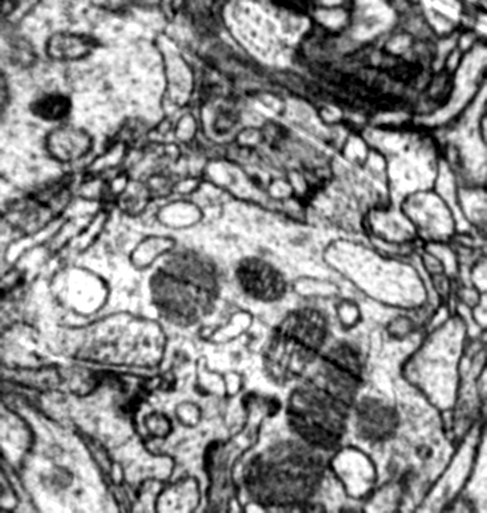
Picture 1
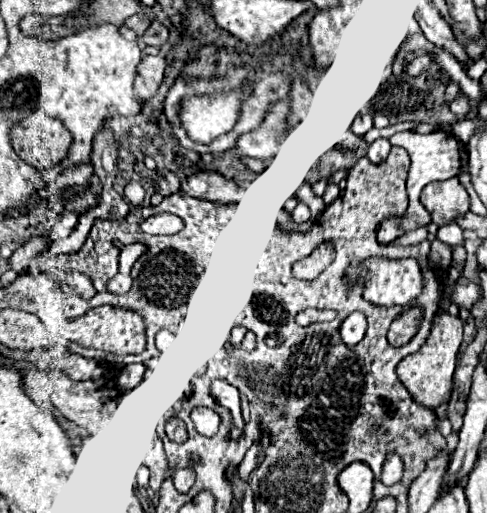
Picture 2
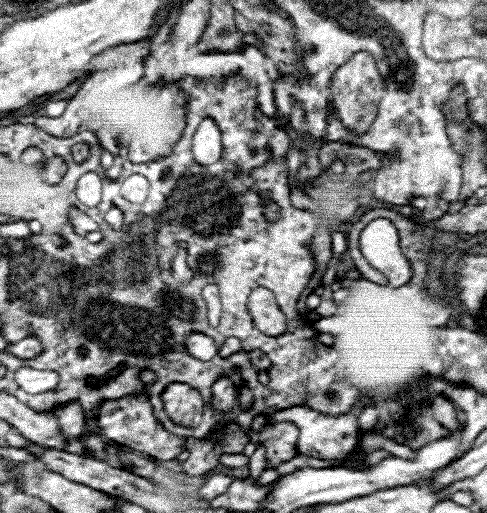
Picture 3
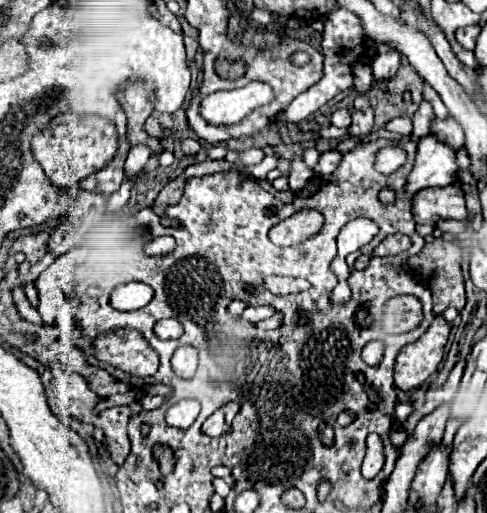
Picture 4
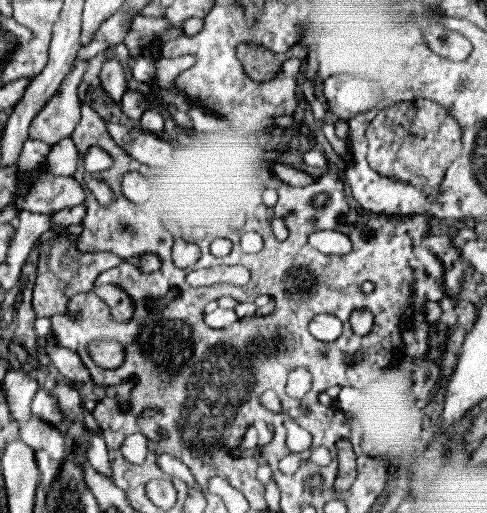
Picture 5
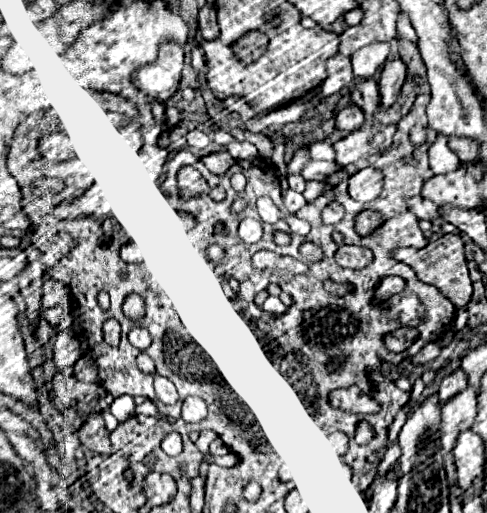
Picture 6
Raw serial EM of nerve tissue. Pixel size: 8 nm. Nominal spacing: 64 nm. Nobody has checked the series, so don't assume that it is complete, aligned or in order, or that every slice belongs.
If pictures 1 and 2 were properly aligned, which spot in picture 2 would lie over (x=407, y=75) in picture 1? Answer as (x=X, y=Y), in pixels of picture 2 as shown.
(x=431, y=89)

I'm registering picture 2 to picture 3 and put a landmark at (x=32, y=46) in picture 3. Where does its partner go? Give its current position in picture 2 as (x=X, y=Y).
(x=15, y=459)

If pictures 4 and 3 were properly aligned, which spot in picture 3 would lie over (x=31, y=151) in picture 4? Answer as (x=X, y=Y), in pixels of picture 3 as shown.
(x=361, y=50)

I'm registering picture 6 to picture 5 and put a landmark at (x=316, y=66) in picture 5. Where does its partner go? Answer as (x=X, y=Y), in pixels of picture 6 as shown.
(x=192, y=51)

